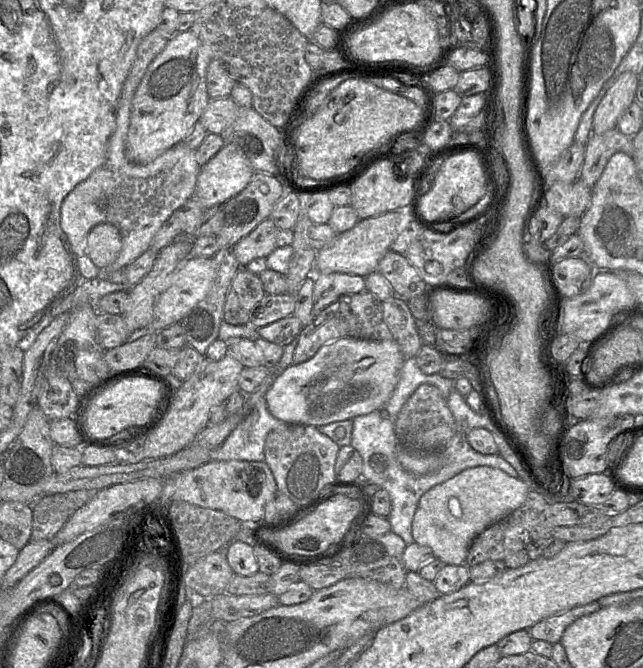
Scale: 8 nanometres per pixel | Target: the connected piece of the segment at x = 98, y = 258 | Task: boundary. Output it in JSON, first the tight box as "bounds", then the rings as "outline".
{"bounds":[85,223,122,270],"outline":[[[110,223],[94,226],[85,241],[85,253],[100,270],[112,264],[122,249],[121,235]]]}

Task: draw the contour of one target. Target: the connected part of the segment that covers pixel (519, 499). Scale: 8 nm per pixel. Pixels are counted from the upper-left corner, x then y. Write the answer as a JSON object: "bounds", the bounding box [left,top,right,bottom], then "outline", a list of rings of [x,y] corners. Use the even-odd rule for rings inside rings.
{"bounds":[412,467,533,565],"outline":[[[490,467],[467,468],[437,484],[419,499],[412,521],[415,543],[429,547],[435,558],[450,565],[465,565],[473,540],[486,528],[521,507],[533,485]]]}

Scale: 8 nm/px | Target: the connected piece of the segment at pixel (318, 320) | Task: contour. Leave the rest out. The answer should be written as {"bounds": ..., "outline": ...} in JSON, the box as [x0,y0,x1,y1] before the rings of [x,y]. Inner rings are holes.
{"bounds":[293,289,393,364],"outline":[[[367,289],[359,293],[340,297],[317,314],[307,326],[302,327],[294,350],[293,364],[307,361],[315,355],[322,345],[341,337],[369,340],[393,339],[392,333],[383,317],[382,302]]]}

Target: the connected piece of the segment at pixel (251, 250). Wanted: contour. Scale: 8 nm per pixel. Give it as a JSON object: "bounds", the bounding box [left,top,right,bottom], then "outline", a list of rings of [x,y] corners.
{"bounds":[232,218,278,267],"outline":[[[267,218],[240,239],[232,247],[232,252],[240,267],[245,267],[253,259],[269,256],[277,248],[278,230],[274,222]]]}

